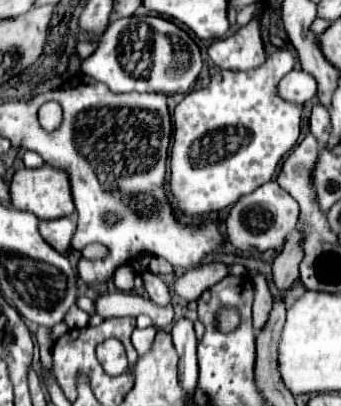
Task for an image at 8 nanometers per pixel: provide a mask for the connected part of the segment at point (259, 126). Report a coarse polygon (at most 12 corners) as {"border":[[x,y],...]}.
{"border":[[288,49],[218,71],[174,109],[184,217],[274,179],[302,105]]}

